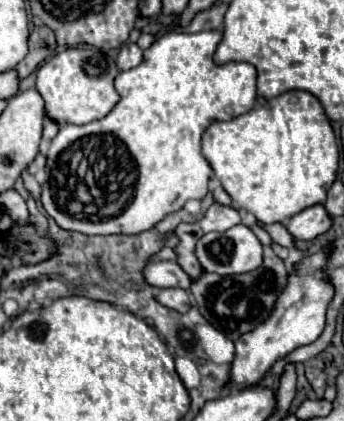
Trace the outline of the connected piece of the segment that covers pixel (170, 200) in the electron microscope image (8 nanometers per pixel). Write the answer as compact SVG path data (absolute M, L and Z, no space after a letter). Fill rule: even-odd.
M202 30L202 32L192 32L192 34L188 34L188 32L166 32L166 34L162 34L160 38L154 40L154 44L150 48L144 50L144 60L140 66L130 68L126 72L120 72L116 76L116 90L120 94L120 102L104 118L82 124L82 126L66 124L60 128L58 136L52 140L50 150L46 154L48 156L48 164L46 164L48 180L42 186L42 204L44 204L46 212L58 222L58 226L62 226L66 230L82 232L82 234L138 234L142 230L150 230L150 226L154 226L154 222L160 222L166 214L180 210L188 200L202 200L206 196L212 168L200 152L200 138L202 138L204 130L216 120L230 120L230 118L236 118L240 114L246 114L256 102L256 68L248 62L216 64L212 56L214 56L220 40L222 40L220 30ZM82 188L86 188L90 192L92 200L82 198Z

